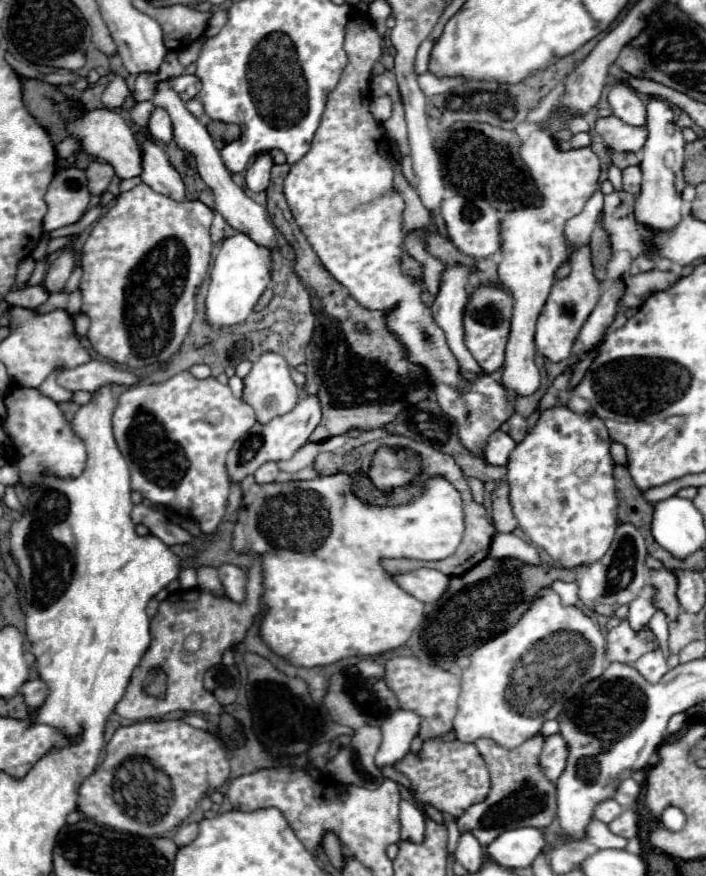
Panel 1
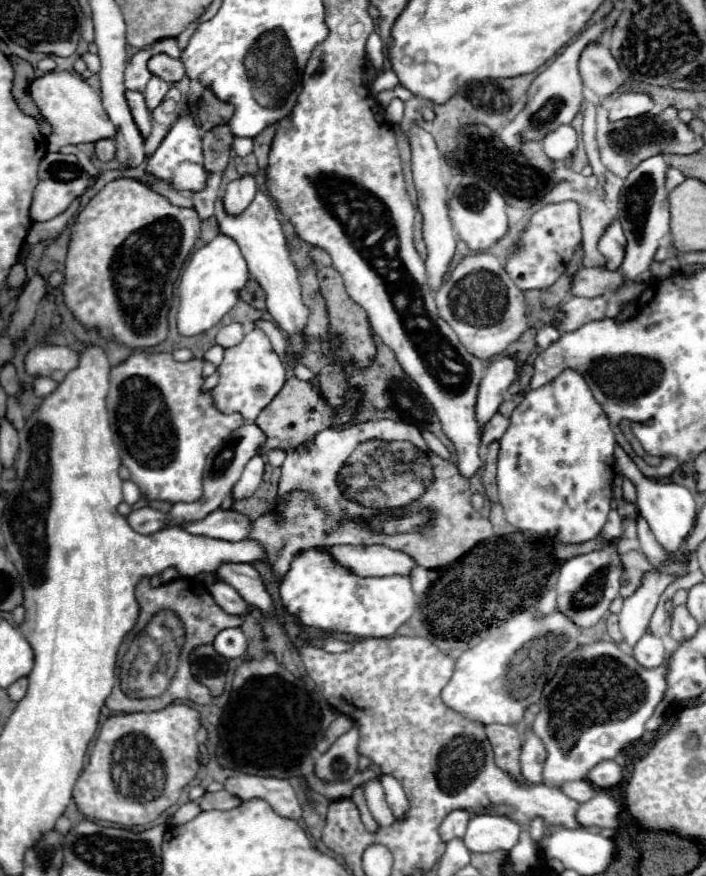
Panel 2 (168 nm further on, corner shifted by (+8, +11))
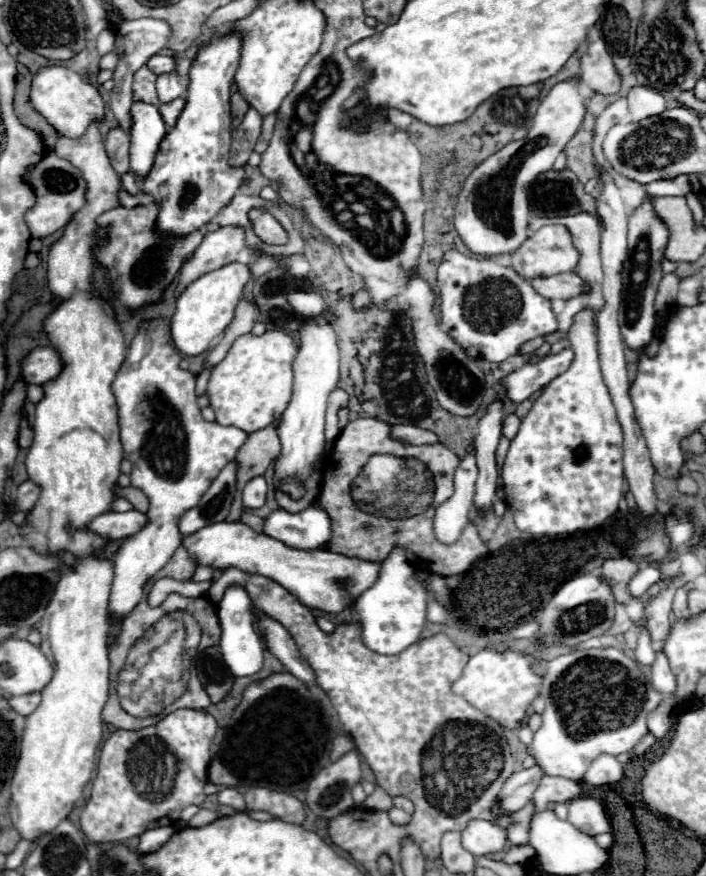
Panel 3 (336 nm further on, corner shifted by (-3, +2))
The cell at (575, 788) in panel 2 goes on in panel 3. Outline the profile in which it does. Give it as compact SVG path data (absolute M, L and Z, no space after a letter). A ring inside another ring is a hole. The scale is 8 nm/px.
M545 775L541 779L539 789L533 795L533 801L537 807L545 807L547 803L571 803L575 799L583 797L583 787L577 781L563 779L563 777L549 777Z

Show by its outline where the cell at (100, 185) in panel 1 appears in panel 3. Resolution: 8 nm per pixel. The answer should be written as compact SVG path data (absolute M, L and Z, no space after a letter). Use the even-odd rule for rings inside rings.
M119 127L109 131L109 135L105 139L105 149L111 159L113 169L119 175L127 173L129 171L129 137L125 135L125 131L121 131Z

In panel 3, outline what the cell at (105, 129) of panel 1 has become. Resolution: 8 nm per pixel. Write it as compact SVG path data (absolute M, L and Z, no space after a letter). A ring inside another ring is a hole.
M53 65L43 67L33 77L31 85L31 103L33 107L59 131L59 135L79 139L91 125L91 121L101 121L105 117L105 103L95 85L85 81L75 71Z

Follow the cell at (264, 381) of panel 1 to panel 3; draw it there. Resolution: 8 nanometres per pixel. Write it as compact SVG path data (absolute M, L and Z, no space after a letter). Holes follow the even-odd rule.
M265 331L261 337L253 333L239 337L227 357L215 365L207 385L209 405L215 409L215 421L219 425L233 425L253 433L279 419L291 399L291 361L295 353L297 343L283 331Z

